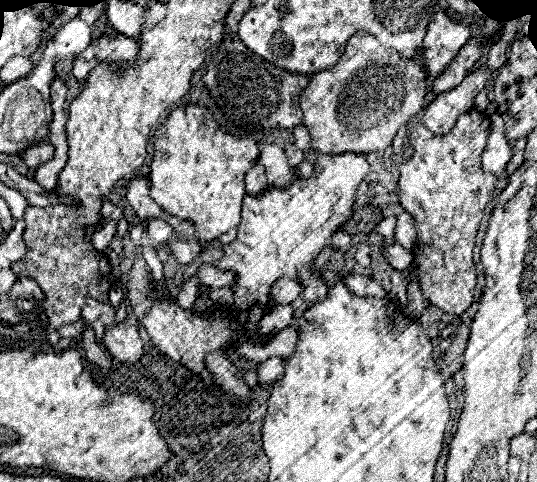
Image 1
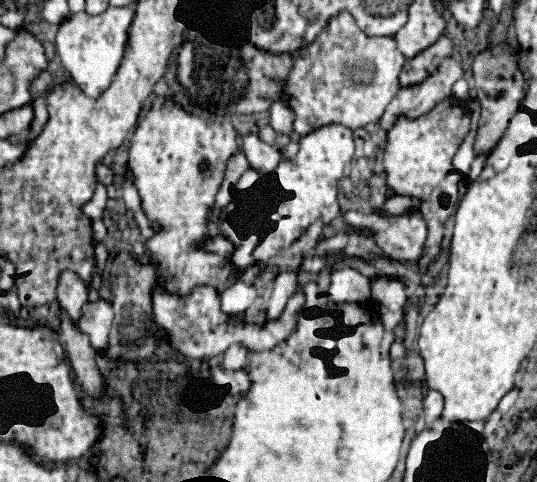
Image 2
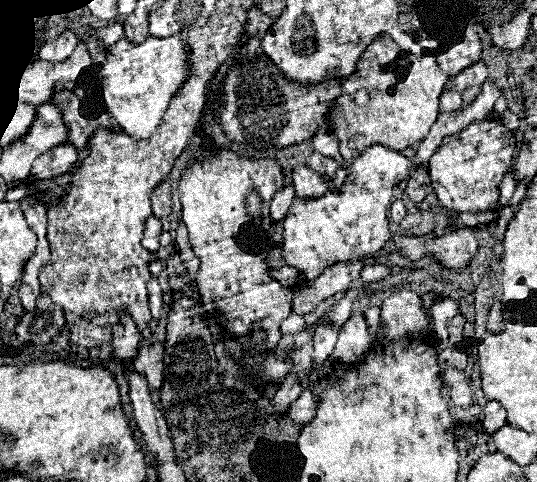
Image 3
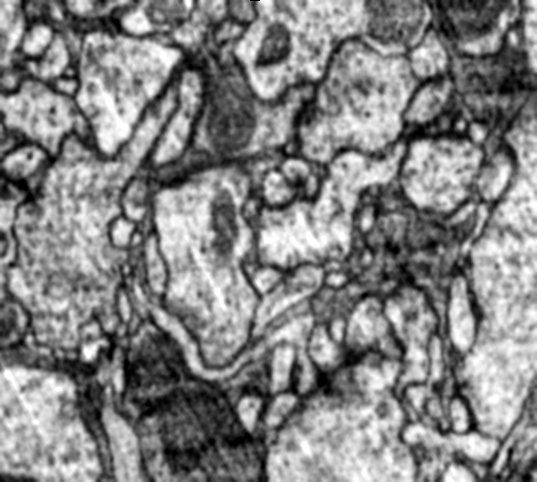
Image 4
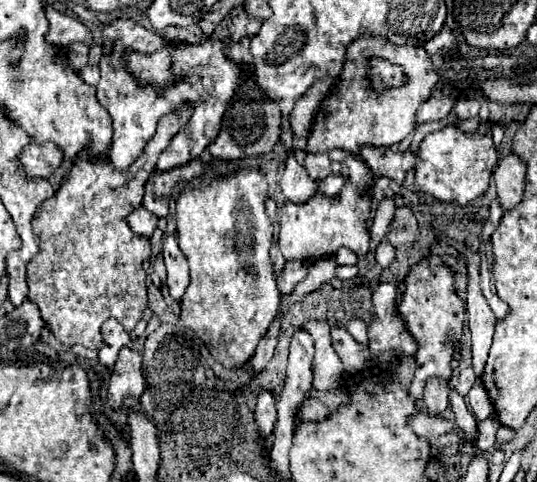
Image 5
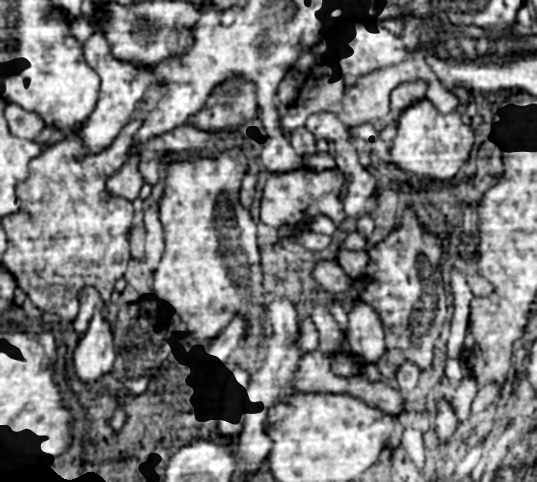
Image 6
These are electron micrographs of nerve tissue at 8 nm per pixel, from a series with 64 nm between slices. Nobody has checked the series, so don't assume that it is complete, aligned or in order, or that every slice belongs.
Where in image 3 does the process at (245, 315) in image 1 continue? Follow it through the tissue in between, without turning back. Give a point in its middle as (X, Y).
(347, 224)

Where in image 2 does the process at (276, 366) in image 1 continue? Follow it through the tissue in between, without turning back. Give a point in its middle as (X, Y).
(234, 359)

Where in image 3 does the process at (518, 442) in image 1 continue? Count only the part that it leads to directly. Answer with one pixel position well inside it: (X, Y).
(523, 448)

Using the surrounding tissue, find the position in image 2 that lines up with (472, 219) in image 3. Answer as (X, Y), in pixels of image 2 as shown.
(422, 202)

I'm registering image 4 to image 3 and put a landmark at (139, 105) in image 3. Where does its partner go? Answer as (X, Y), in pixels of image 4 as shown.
(111, 104)

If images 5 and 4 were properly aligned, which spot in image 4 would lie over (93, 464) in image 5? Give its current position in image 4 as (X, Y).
(71, 470)

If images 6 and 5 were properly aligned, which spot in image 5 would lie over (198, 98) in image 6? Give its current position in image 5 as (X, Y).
(214, 132)

